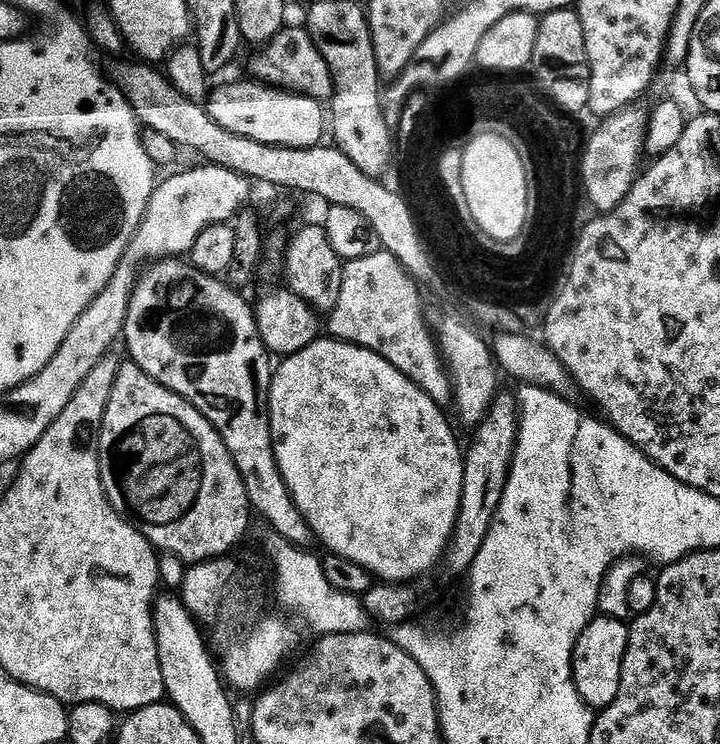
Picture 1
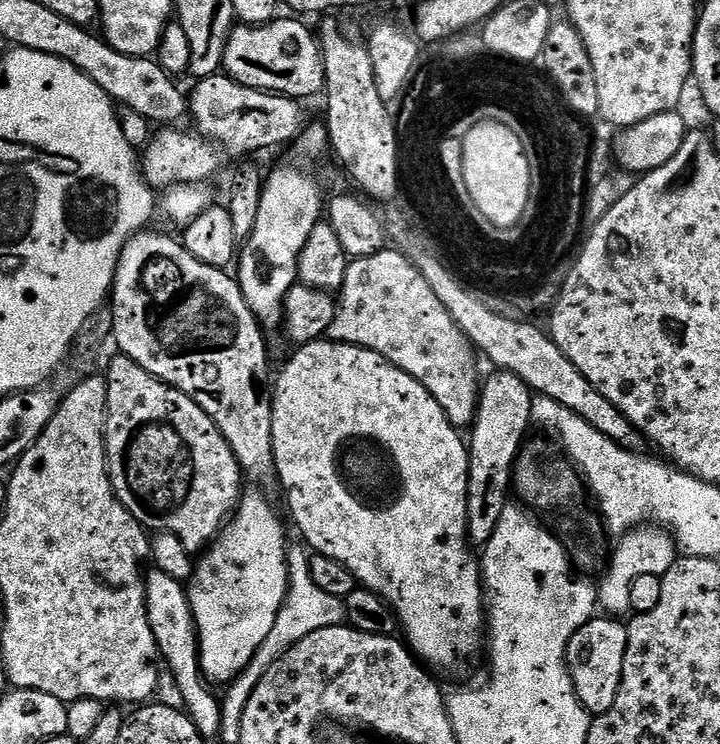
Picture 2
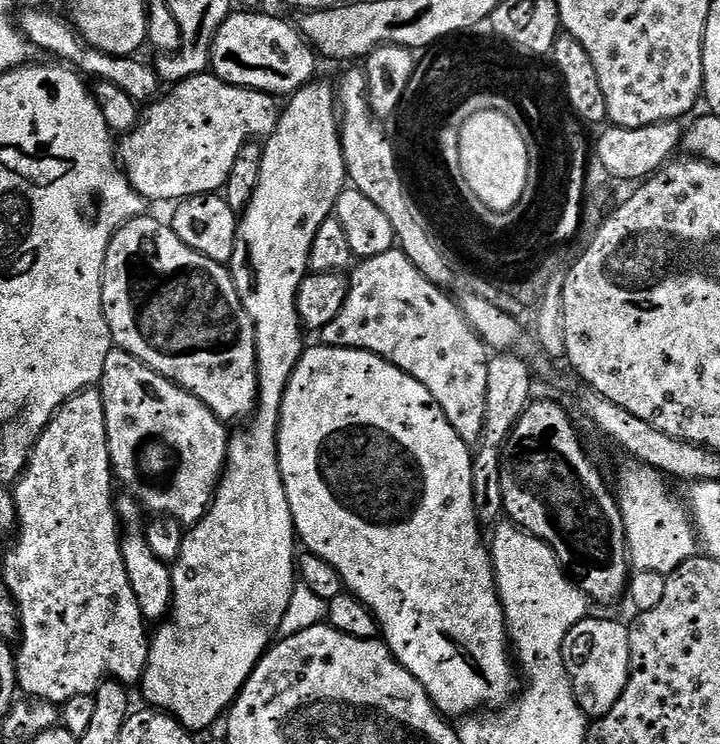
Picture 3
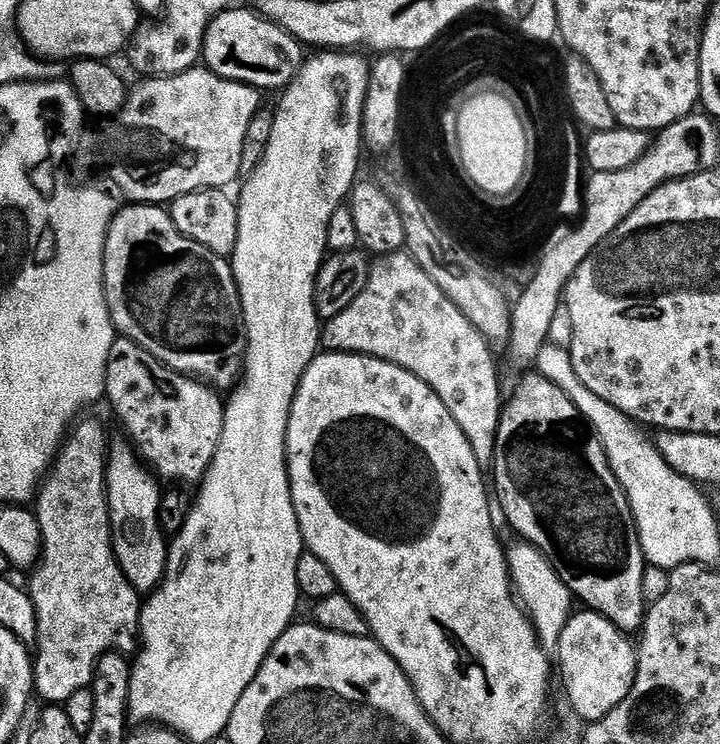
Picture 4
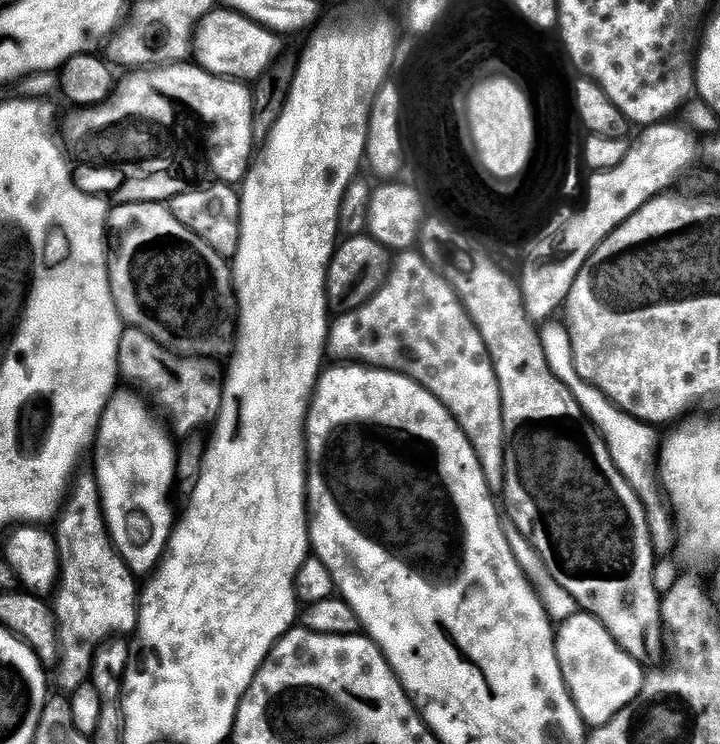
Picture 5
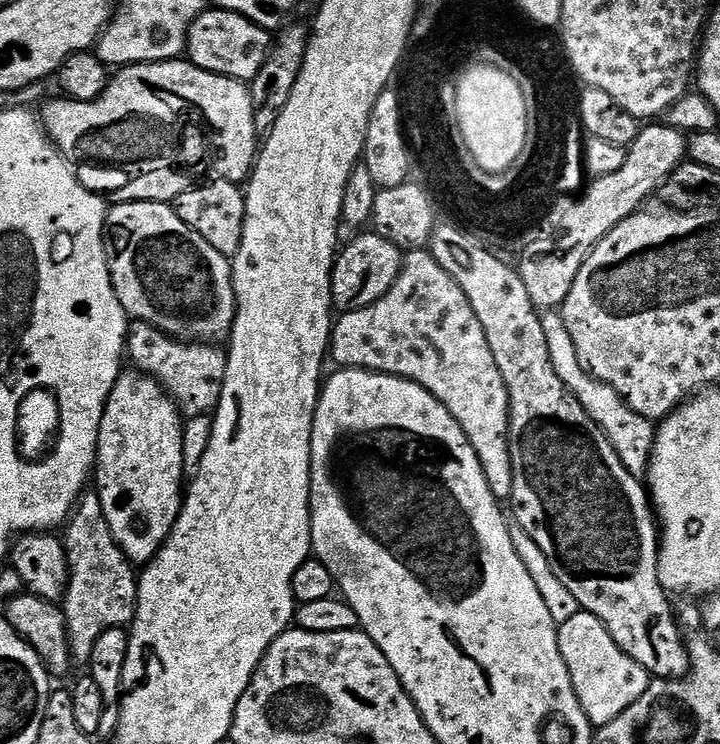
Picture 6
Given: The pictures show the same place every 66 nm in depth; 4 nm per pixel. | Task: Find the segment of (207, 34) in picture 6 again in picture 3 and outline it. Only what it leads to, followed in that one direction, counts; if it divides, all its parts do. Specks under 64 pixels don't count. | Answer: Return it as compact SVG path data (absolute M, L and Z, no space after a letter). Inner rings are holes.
M236 10L226 18L212 43L211 71L227 84L239 88L252 88L255 92L275 94L280 98L291 97L307 84L313 83L317 53L295 23L287 24L276 16L267 16L264 10Z

